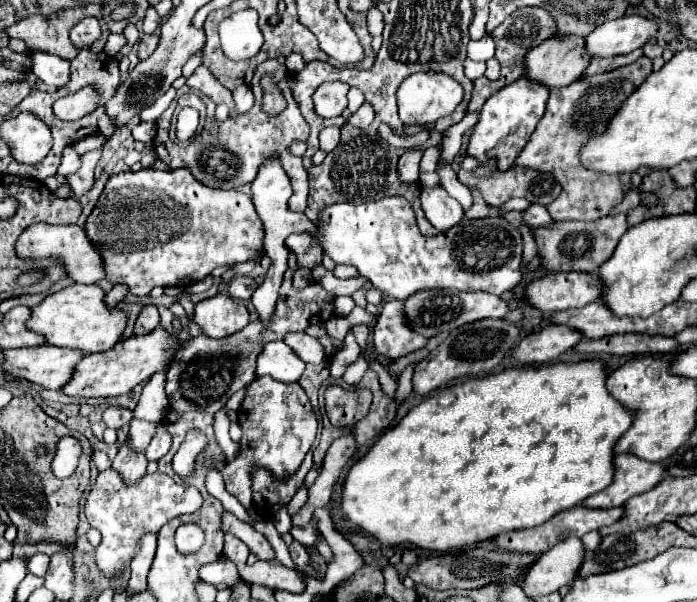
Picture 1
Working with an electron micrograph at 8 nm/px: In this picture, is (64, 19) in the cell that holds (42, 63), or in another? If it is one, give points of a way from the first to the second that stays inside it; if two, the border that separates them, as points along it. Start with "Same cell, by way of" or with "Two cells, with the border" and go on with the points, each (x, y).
Two cells, with the border (30, 53), (39, 51), (50, 55), (59, 56), (59, 58), (64, 58), (70, 61)

